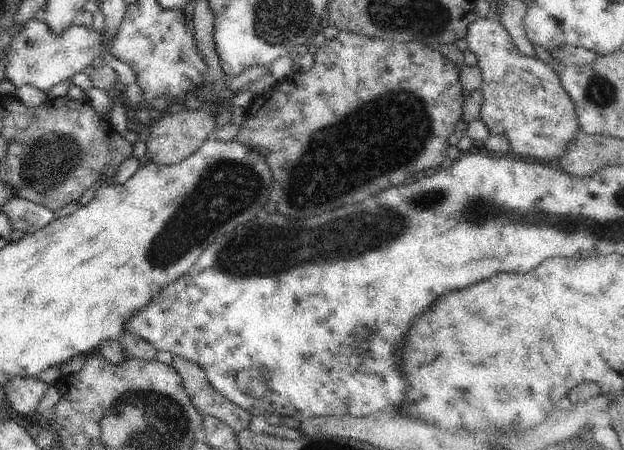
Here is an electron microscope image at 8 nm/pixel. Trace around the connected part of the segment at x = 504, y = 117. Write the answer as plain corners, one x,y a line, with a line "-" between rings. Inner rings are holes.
491,17
475,21
468,27
468,31
469,49
476,53
477,65
483,75
481,89
484,103
480,117
491,135
496,135
496,133
504,135
510,142
510,154
515,155
518,159
530,159
538,163
556,165
569,152
580,130
578,116
570,96
562,87
559,74
540,58
524,55
511,40
511,35

